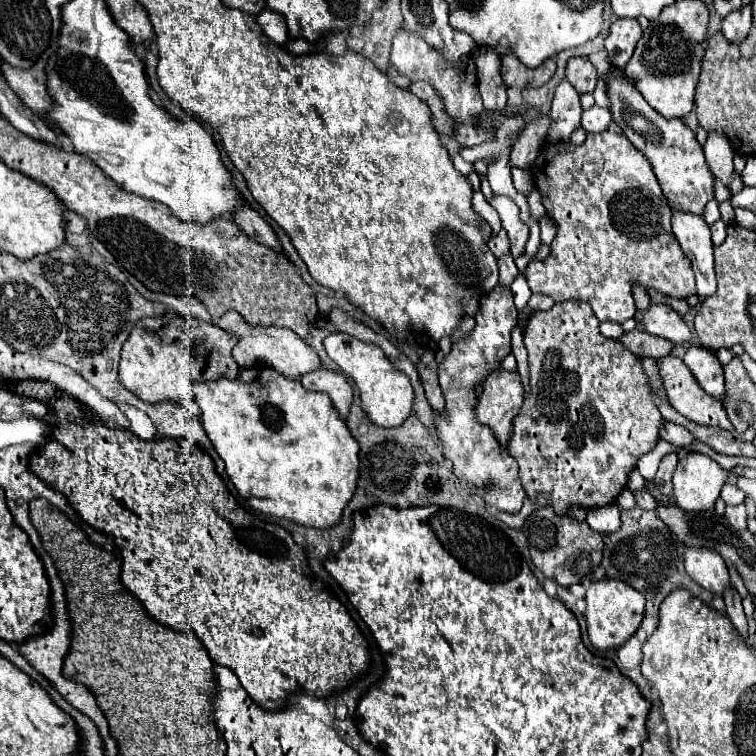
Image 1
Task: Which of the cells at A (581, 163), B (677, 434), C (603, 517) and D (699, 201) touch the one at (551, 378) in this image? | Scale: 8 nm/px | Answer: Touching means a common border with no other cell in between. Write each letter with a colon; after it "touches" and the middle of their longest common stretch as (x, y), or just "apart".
A: touches (584, 302)
B: touches (660, 429)
C: touches (602, 506)
D: apart

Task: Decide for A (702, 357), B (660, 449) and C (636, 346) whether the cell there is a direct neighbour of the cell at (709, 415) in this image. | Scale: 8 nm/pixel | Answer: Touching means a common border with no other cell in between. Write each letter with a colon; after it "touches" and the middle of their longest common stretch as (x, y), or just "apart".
A: touches (698, 383)
B: apart
C: touches (664, 356)

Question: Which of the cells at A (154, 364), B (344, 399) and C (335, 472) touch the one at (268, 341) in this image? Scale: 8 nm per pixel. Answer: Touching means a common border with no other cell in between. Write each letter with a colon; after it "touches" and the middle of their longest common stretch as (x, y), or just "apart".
A: touches (233, 346)
B: touches (309, 372)
C: touches (272, 368)

